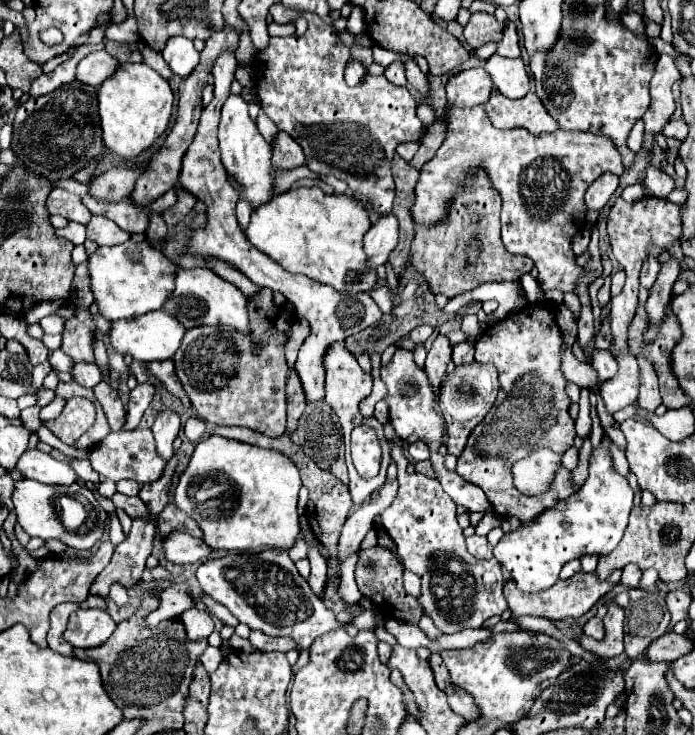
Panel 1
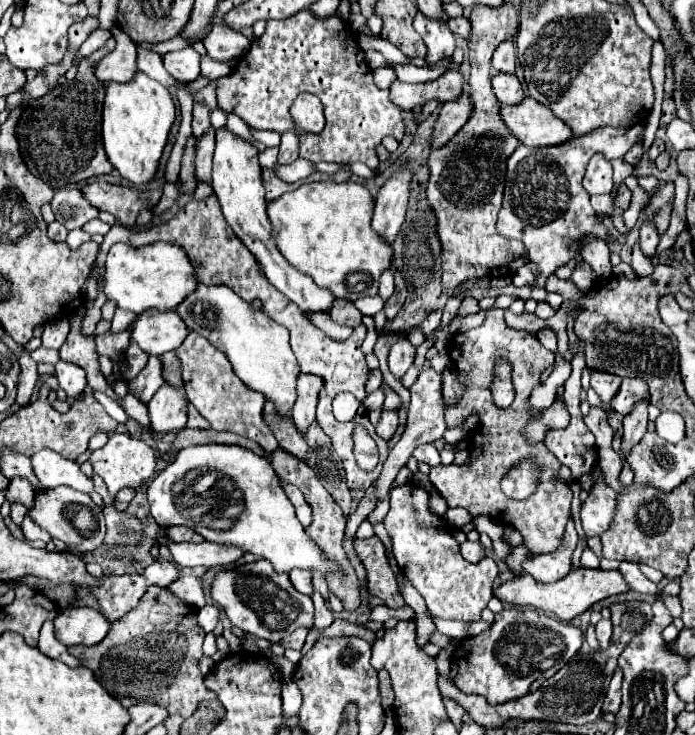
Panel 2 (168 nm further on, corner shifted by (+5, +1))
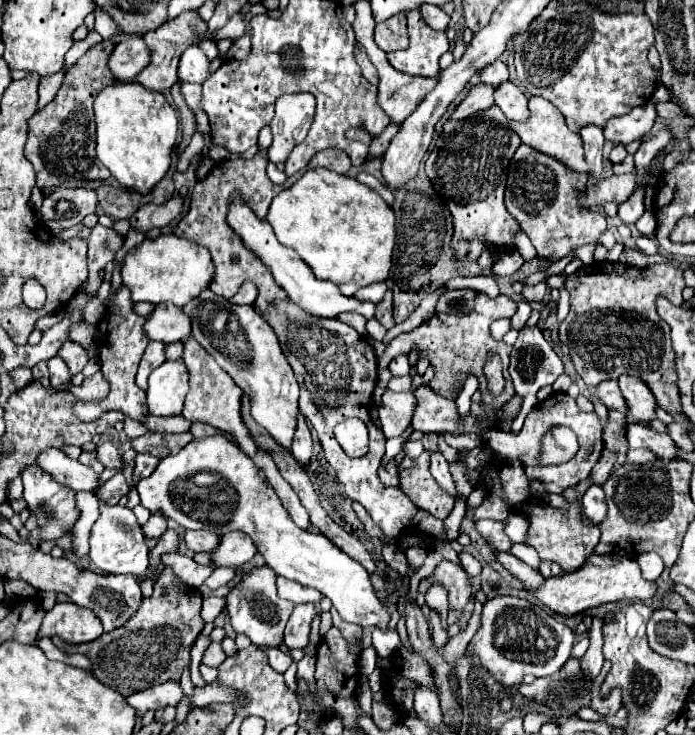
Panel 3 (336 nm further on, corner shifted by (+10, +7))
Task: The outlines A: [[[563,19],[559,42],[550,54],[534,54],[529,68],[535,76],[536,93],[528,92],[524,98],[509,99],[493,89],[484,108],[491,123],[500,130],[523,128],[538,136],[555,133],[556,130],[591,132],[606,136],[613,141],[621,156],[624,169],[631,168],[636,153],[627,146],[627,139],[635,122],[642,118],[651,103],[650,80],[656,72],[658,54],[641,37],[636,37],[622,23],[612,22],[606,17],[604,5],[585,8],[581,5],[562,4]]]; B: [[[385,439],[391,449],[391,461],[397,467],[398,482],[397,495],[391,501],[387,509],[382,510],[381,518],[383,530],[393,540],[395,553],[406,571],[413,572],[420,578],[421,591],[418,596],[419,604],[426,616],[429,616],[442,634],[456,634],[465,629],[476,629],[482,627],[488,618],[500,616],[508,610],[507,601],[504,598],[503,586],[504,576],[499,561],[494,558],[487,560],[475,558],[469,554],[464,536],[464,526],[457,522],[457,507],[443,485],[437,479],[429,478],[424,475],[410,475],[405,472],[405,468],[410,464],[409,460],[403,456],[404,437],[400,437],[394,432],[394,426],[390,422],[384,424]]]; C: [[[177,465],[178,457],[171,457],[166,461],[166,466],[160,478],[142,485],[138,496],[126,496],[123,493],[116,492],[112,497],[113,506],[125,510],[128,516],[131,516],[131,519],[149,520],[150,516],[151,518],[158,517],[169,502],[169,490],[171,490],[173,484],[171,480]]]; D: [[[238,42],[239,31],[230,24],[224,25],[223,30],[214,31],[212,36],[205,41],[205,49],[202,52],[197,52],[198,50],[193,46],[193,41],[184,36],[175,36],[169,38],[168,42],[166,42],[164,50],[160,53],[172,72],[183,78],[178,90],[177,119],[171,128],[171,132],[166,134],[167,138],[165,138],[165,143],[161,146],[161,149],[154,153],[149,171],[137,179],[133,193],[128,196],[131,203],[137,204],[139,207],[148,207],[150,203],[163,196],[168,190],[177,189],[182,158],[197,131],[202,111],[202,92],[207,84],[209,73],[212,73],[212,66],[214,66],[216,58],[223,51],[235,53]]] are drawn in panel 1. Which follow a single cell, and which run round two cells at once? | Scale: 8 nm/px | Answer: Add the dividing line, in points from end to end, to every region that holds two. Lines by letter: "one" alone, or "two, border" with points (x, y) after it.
A: two, border (536, 92), (543, 107), (559, 128)
B: one
C: two, border (139, 495), (138, 497), (146, 506), (149, 516)
D: two, border (200, 52), (198, 61), (193, 69), (183, 78)

